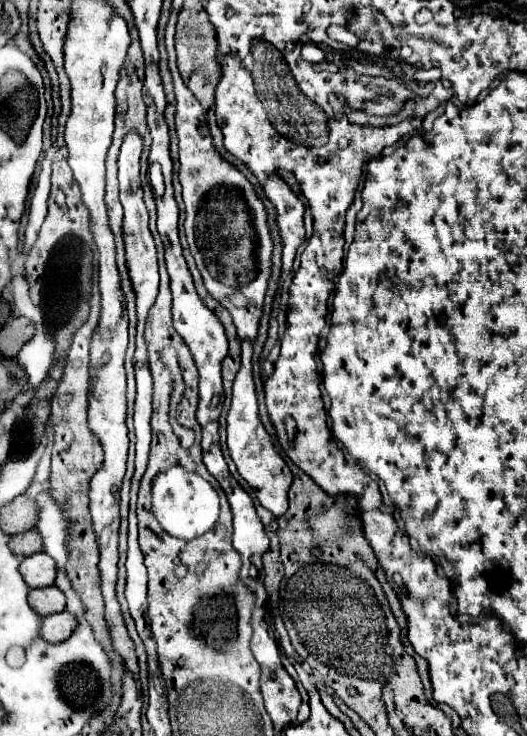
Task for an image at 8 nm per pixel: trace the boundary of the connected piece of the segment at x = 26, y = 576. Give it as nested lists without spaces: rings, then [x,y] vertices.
[[[45,552],[23,558],[19,572],[29,588],[45,588],[55,582],[55,562]]]

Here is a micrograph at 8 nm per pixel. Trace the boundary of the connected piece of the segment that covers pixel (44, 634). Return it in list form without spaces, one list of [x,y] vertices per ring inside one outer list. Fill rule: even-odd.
[[[69,612],[51,614],[51,616],[45,616],[45,618],[41,620],[39,636],[41,636],[45,642],[57,644],[57,642],[63,642],[65,638],[69,638],[69,634],[73,632],[75,624],[77,624],[77,622],[75,622],[75,618],[73,618]]]

